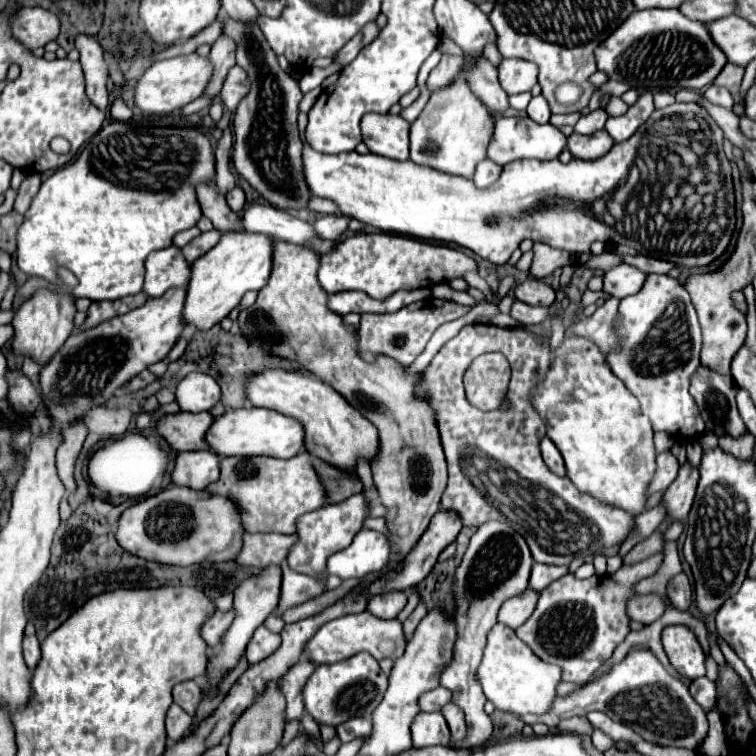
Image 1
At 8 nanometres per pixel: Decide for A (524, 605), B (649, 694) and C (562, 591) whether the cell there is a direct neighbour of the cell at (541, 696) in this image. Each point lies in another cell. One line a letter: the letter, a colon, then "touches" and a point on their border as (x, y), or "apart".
A: touches (507, 625)
B: touches (541, 715)
C: touches (539, 656)

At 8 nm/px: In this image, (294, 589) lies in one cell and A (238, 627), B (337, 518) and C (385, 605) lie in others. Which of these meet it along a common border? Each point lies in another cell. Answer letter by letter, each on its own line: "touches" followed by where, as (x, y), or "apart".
A: touches (280, 588)
B: touches (303, 573)
C: apart

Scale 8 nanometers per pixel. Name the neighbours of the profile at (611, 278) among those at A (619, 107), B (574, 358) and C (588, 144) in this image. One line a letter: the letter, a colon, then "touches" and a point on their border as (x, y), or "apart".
A: apart
B: apart
C: apart

